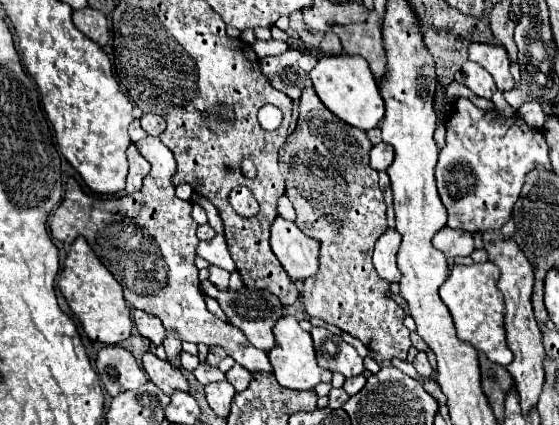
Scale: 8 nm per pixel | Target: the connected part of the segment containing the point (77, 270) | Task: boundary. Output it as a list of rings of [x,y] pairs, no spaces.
[[[77,237],[67,253],[63,273],[59,277],[59,289],[63,291],[71,311],[79,317],[89,339],[107,345],[117,345],[131,335],[133,319],[131,309],[127,307],[123,297],[123,287],[107,271],[107,267],[103,267],[103,263],[97,259],[97,255],[91,251],[91,247],[83,237]]]

